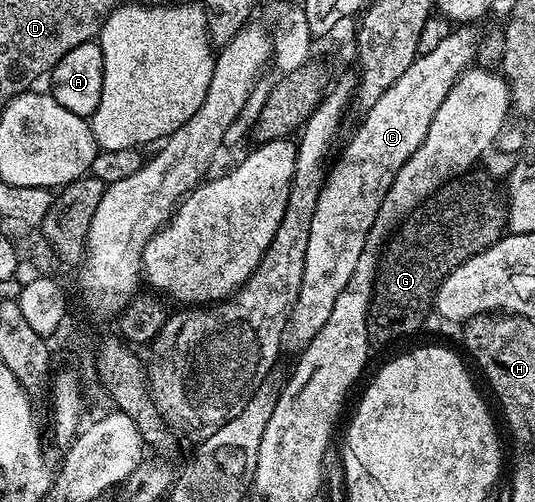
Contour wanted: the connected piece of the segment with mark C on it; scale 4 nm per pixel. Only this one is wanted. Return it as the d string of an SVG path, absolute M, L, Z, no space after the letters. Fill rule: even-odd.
M453 29L433 51L417 56L410 68L382 92L382 97L363 111L360 127L341 152L340 159L333 166L331 163L318 196L318 208L314 208L314 220L310 220L302 284L284 325L285 351L305 350L310 340L322 332L322 324L330 320L338 295L350 284L350 276L354 276L354 268L358 268L358 260L366 252L368 233L372 225L377 225L382 200L390 184L394 184L394 176L398 176L402 164L426 140L430 120L434 120L434 112L446 100L446 92L454 86L456 77L473 65L477 43L464 30L467 29Z

